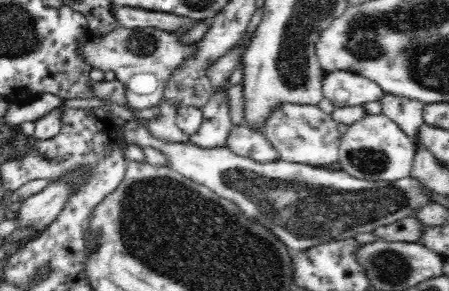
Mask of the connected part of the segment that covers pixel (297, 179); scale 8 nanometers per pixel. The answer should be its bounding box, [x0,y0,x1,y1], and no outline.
[123,120,432,252]

